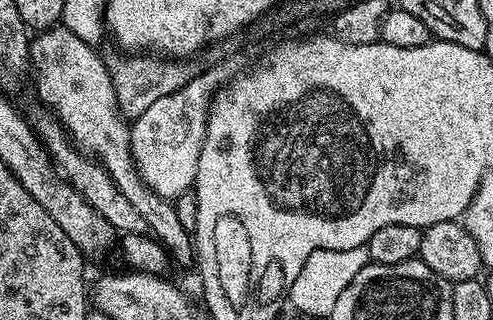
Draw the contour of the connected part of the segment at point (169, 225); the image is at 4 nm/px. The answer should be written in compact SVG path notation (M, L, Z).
M60 23L54 25L52 29L38 32L29 42L31 77L37 80L37 97L49 108L46 110L60 121L65 132L69 134L70 141L86 157L95 158L98 165L102 165L107 171L107 175L111 175L111 179L115 179L115 187L119 187L119 191L123 191L123 195L129 200L131 207L135 207L135 211L139 211L139 215L143 215L146 230L164 245L172 260L176 264L178 261L181 265L190 264L189 266L192 266L195 261L194 238L191 236L190 230L185 229L183 223L179 223L176 204L170 198L151 191L151 187L147 187L147 183L141 178L141 172L137 169L131 151L130 122L121 114L121 109L117 106L115 87L111 83L106 58L104 56L101 58L97 52L98 50L94 46L83 43L83 39L79 39L79 35L67 31Z

